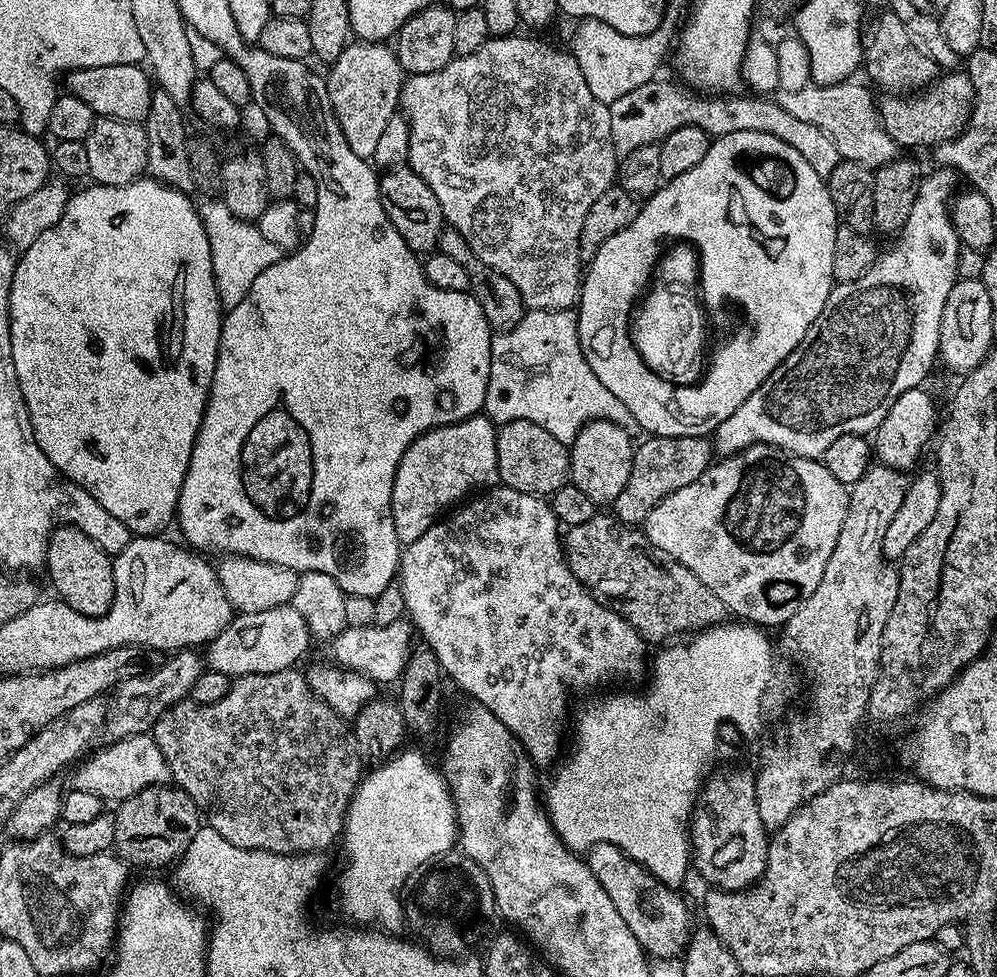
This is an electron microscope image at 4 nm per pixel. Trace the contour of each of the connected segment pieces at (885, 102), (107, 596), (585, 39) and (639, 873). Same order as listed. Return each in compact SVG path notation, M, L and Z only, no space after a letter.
M948 70L936 76L923 90L911 94L881 95L878 100L880 121L886 134L890 134L890 138L901 149L932 150L942 142L953 140L967 126L975 93L967 71Z
M65 524L52 531L46 550L46 573L52 579L52 588L57 597L66 606L73 608L78 614L101 616L108 612L114 598L113 557L103 552L82 530Z
M672 14L665 15L659 30L646 36L624 35L598 19L583 20L576 27L578 28L570 50L582 70L582 76L586 78L590 94L603 104L609 105L657 77L659 72L656 71L659 70L668 47L671 44L673 47L678 20L676 24Z
M596 844L588 849L586 863L590 874L598 878L598 886L610 894L610 902L614 902L626 926L630 926L630 934L638 938L649 957L671 960L684 952L694 931L694 923L679 891L657 880L644 865L629 858L613 844Z

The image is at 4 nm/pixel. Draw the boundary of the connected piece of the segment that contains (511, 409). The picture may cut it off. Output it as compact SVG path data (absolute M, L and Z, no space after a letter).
M572 308L562 310L528 310L518 326L509 332L501 332L492 337L492 353L490 354L490 382L486 386L486 398L483 411L493 424L499 426L511 420L529 420L542 425L558 442L571 445L582 428L592 420L609 420L629 430L636 428L636 420L598 382L594 370L590 370L590 362L582 354L582 346L576 329L576 312Z

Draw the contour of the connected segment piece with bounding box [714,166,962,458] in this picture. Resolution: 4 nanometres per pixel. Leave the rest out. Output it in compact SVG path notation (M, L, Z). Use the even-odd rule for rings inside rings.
M943 166L921 179L910 218L895 237L896 245L889 252L881 251L876 263L871 264L854 282L836 284L822 306L822 314L814 318L810 330L798 342L788 357L722 422L714 433L714 448L721 457L734 456L755 444L769 444L781 453L793 456L823 457L826 446L842 434L875 433L882 418L894 406L898 394L925 383L932 362L940 351L940 323L942 306L958 279L956 267L962 251L958 234L952 225L950 201L957 173Z

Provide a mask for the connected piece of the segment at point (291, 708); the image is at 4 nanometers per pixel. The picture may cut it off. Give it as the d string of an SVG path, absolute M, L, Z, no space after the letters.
M287 668L274 674L237 676L233 679L232 688L226 698L213 704L199 704L191 698L179 700L172 708L166 709L162 718L158 718L150 735L158 750L162 750L162 756L166 758L168 774L175 787L181 788L186 794L190 794L190 798L194 798L207 827L218 830L218 834L222 834L226 842L234 842L234 846L287 856L298 856L301 852L320 852L330 847L335 840L337 843L344 829L344 821L348 818L348 807L354 798L356 787L360 785L366 765L358 750L358 742L355 741L353 725L345 717L338 715L333 708L326 706L326 702L322 702L322 698L318 698L314 690L310 690L307 675L296 668Z

